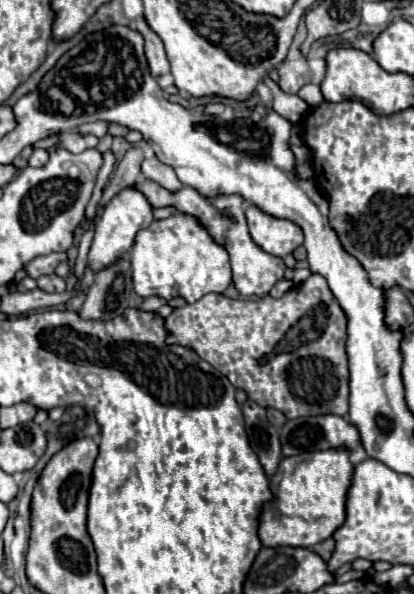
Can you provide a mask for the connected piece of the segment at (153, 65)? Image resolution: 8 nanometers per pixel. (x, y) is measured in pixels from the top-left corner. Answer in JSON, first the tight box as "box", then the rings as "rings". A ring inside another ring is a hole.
{"box":[136,16,170,78],"rings":[[[142,16],[136,20],[136,30],[138,30],[138,32],[144,36],[144,40],[146,40],[146,58],[148,58],[152,76],[156,78],[156,76],[168,74],[168,72],[170,72],[170,62],[168,62],[168,58],[166,58],[162,40],[148,28],[148,24],[144,22]]]}

